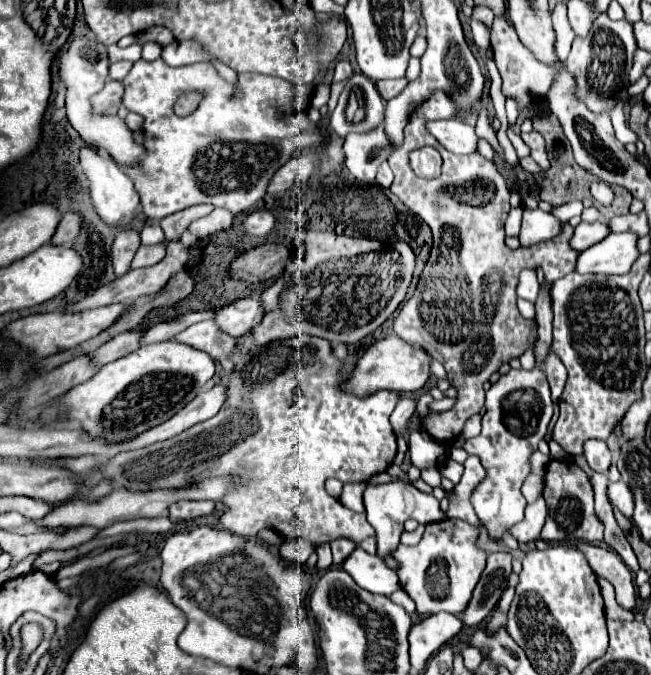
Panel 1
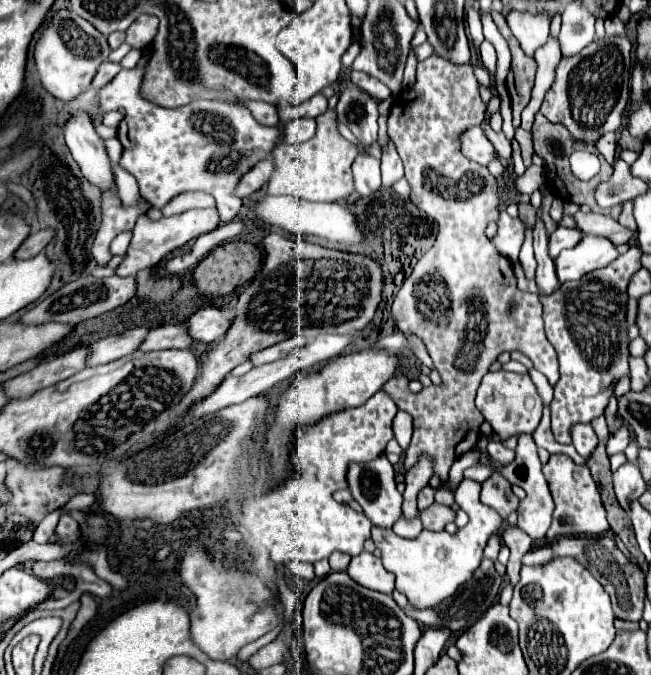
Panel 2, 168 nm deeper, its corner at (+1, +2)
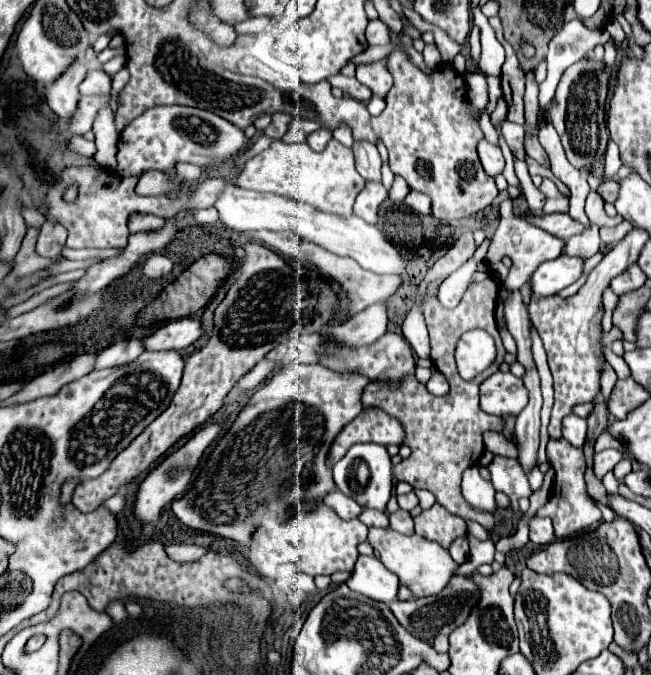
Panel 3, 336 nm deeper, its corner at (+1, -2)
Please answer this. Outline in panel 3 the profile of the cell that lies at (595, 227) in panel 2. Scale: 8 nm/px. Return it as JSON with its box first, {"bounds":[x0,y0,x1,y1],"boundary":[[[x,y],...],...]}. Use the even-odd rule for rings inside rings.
{"bounds":[530,213,586,239],"boundary":[[[552,213],[552,215],[542,215],[542,217],[530,217],[530,223],[542,227],[544,231],[560,237],[560,239],[570,239],[574,235],[580,235],[586,227],[572,219],[568,213]]]}

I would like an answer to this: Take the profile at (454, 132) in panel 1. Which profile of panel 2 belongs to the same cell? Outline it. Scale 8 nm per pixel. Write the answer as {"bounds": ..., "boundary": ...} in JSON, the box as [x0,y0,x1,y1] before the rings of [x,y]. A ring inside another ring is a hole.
{"bounds":[460,127,496,165],"boundary":[[[470,127],[468,131],[464,131],[460,141],[462,141],[462,153],[466,157],[470,157],[472,161],[476,161],[480,165],[488,165],[492,159],[496,159],[496,149],[486,139],[486,135],[480,127]]]}

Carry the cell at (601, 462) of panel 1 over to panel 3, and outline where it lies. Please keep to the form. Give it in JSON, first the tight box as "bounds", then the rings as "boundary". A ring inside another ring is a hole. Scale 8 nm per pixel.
{"bounds":[562,415,588,447],"boundary":[[[568,415],[562,423],[562,433],[564,433],[564,439],[574,445],[574,447],[584,447],[586,443],[586,433],[588,433],[588,423],[586,419],[580,419],[578,415]]]}

